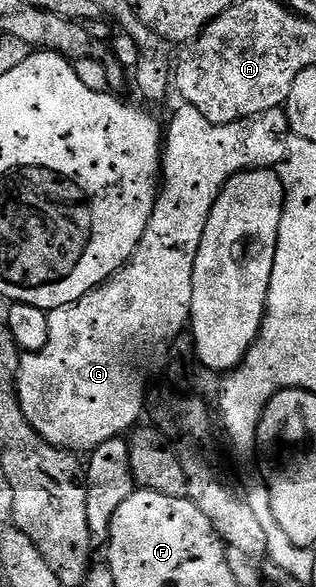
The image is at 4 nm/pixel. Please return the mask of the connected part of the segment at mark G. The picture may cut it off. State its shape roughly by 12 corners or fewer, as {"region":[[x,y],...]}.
{"region":[[285,109],[164,130],[158,199],[122,269],[49,311],[18,359],[48,444],[139,425],[187,329],[222,186],[281,167]]}

